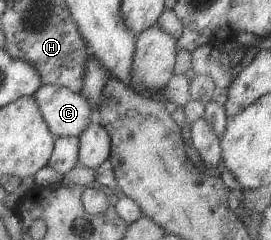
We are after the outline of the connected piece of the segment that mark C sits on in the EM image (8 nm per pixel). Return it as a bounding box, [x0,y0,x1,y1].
[34,84,95,137]

